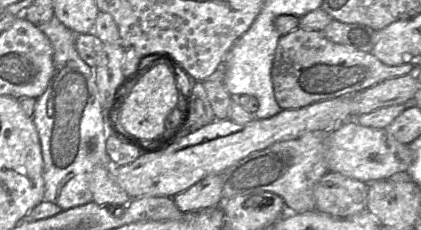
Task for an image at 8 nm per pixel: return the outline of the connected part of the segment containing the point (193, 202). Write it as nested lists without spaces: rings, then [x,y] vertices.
[[[210,175],[173,197],[173,201],[182,213],[220,207],[223,204],[222,189],[221,175]]]

